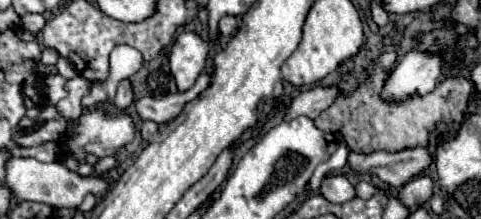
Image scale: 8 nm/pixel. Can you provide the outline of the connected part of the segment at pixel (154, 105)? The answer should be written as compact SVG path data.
M201 74L195 82L195 86L187 92L163 96L163 98L141 98L141 100L137 100L137 112L143 120L153 120L157 124L167 124L175 116L179 116L183 106L187 102L195 100L207 88L209 82L211 82L211 74Z

